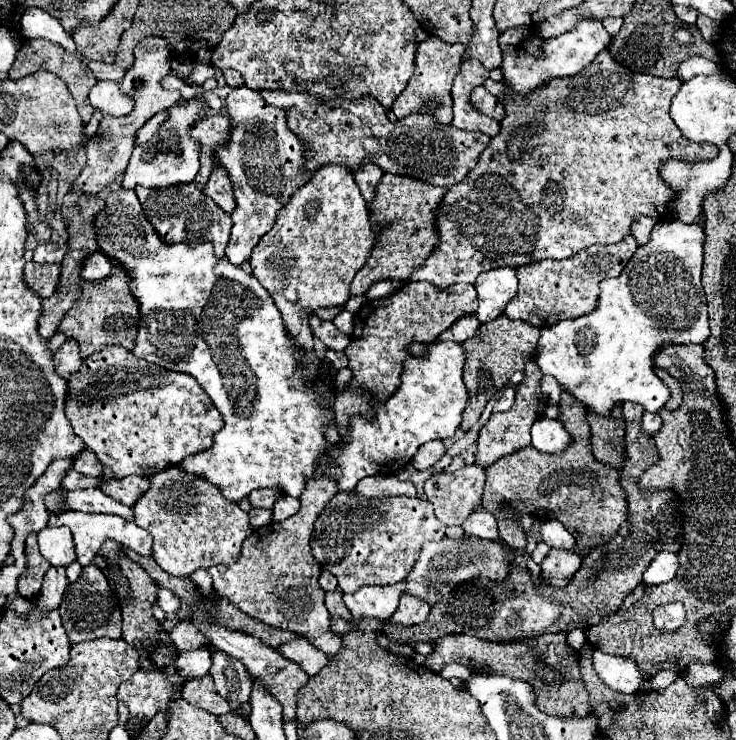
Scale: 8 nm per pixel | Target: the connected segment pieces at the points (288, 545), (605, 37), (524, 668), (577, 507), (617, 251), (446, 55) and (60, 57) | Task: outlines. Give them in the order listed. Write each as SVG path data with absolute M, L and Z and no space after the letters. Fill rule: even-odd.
M321 453L317 459L315 475L307 481L303 495L299 497L301 509L283 523L269 523L267 527L255 529L245 541L241 557L235 565L215 565L209 569L213 577L213 589L227 595L247 615L285 631L303 635L313 647L325 655L337 655L341 649L341 637L331 631L331 615L325 607L325 591L319 585L321 567L311 555L311 533L313 523L323 511L325 503L339 493L337 481L325 475L331 461L331 453Z
M579 19L577 25L557 37L549 37L545 39L541 45L541 55L529 55L523 47L501 47L503 53L503 63L501 63L501 71L503 71L503 83L505 83L505 95L513 97L525 97L529 93L533 93L537 87L547 85L551 79L559 79L559 77L571 77L577 75L581 69L585 69L599 51L603 51L607 45L611 43L609 33L605 31L605 27L601 25L599 19Z
M545 633L537 639L521 639L511 643L489 643L471 635L447 635L435 641L435 653L427 657L427 667L439 671L445 663L461 663L469 671L487 671L523 679L535 687L537 705L547 715L565 719L587 717L587 691L579 673L579 653L569 647L565 633Z
M562 391L559 399L559 417L563 427L571 427L571 447L559 453L543 453L529 445L497 459L487 467L483 509L497 515L501 539L515 549L525 549L527 537L515 521L505 521L503 509L521 515L539 515L539 519L559 519L569 533L577 535L575 553L585 557L591 549L611 541L627 521L627 495L619 483L619 471L593 457L587 411L567 391Z
M627 235L615 245L591 245L589 249L583 249L563 261L545 259L539 263L529 263L529 267L519 267L519 293L505 307L505 315L511 319L527 321L535 327L551 327L563 319L577 319L591 313L597 307L599 283L607 277L617 277L635 253L635 249L635 237Z
M429 35L427 41L423 41L417 47L415 53L415 73L409 79L407 87L403 89L403 93L395 99L391 111L397 117L405 117L409 113L431 113L435 115L437 121L441 121L443 125L449 125L453 119L453 101L451 101L451 83L455 79L455 75L459 73L461 67L461 55L463 55L463 45L455 43L455 45L447 45L441 39L433 39L433 35ZM427 99L437 99L439 101L439 111L427 111L425 101Z
M29 39L17 51L17 59L15 59L15 63L11 65L11 71L9 71L9 79L17 81L17 79L23 79L23 77L39 71L39 69L45 69L45 71L57 75L67 85L69 93L73 95L73 99L77 103L77 111L79 111L83 123L89 123L89 119L93 115L93 107L91 107L91 103L87 103L87 95L89 95L89 89L97 83L97 79L91 73L91 69L85 67L77 57L65 53L65 49L61 45L57 45L57 43L51 43L47 39Z

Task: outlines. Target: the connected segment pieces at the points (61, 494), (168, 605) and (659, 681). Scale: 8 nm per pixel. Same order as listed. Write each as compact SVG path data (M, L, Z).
M57 489L53 493L47 493L45 495L45 509L49 513L63 513L63 509L65 509L65 495L67 495L65 489Z
M159 589L157 591L157 603L159 607L165 611L165 613L177 613L181 603L179 603L179 597L173 593L173 591L167 591L167 589Z
M668 670L659 671L651 680L651 687L653 690L661 690L672 684L679 675Z

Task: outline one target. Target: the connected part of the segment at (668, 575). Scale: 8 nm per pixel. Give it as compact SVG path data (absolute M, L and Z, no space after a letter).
M659 553L651 565L647 567L647 571L643 573L643 583L645 585L661 585L661 583L669 583L671 579L675 579L675 573L679 569L679 559L675 553Z

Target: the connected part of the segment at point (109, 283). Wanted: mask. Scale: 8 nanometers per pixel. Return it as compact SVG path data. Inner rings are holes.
M113 267L113 273L101 281L81 281L81 297L75 301L73 309L65 313L57 327L57 331L79 345L81 359L99 353L107 345L119 345L129 351L133 349L139 325L139 307L135 303L135 297L129 293L127 281L129 277L125 271L117 267Z

